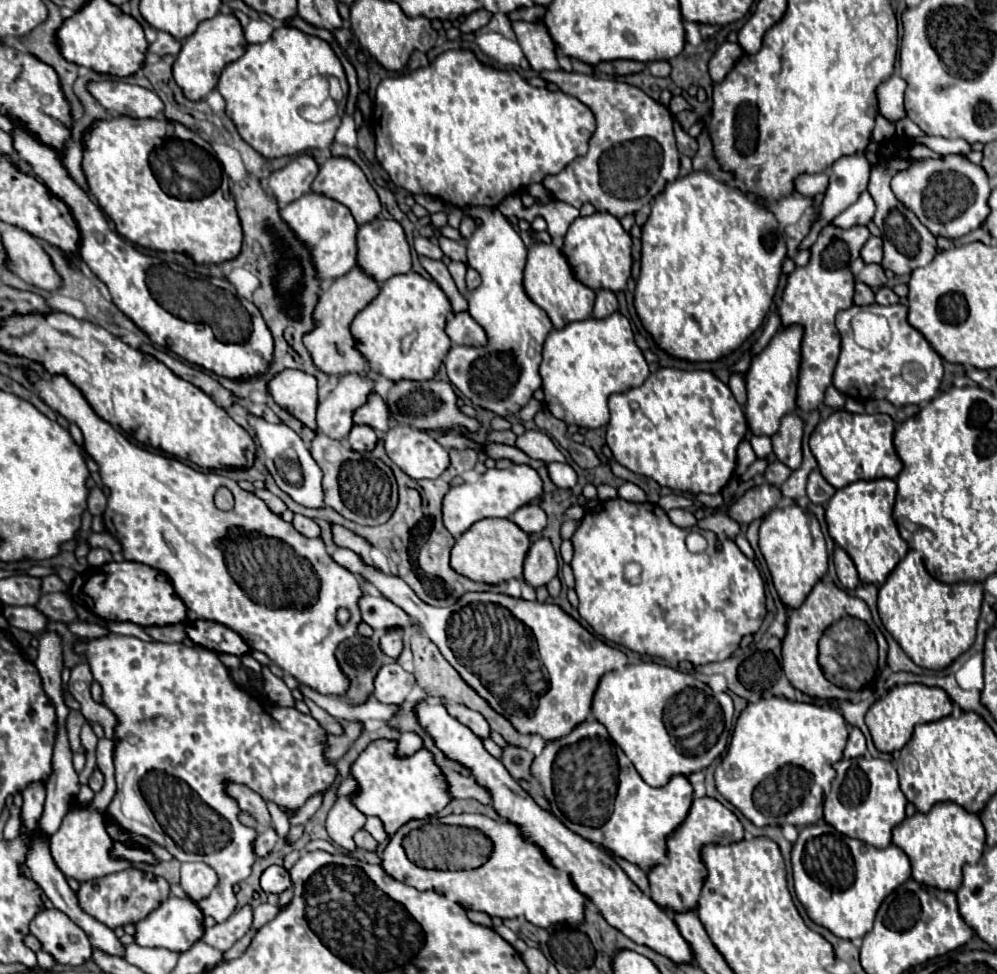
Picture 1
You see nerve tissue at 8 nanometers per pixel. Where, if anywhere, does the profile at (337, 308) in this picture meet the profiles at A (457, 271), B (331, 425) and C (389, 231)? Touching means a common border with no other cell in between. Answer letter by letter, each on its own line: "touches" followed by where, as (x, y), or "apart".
A: apart
B: touches (350, 373)
C: touches (367, 274)

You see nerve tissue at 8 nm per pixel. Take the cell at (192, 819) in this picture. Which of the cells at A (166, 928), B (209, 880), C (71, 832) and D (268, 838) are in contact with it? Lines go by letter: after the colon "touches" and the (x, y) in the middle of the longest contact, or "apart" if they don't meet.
A: touches (200, 909)
B: touches (208, 866)
C: touches (114, 774)
D: touches (253, 846)

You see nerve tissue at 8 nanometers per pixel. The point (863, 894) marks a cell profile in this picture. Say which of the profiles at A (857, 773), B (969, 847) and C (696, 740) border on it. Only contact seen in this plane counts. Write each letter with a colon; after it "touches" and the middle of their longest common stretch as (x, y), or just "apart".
A: touches (854, 838)
B: touches (906, 856)
C: apart

